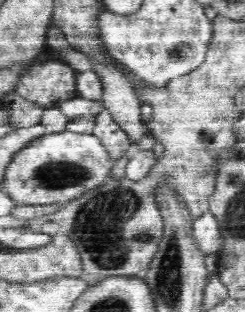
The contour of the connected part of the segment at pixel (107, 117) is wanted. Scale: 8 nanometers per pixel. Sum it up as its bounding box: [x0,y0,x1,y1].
[93,107,131,157]

